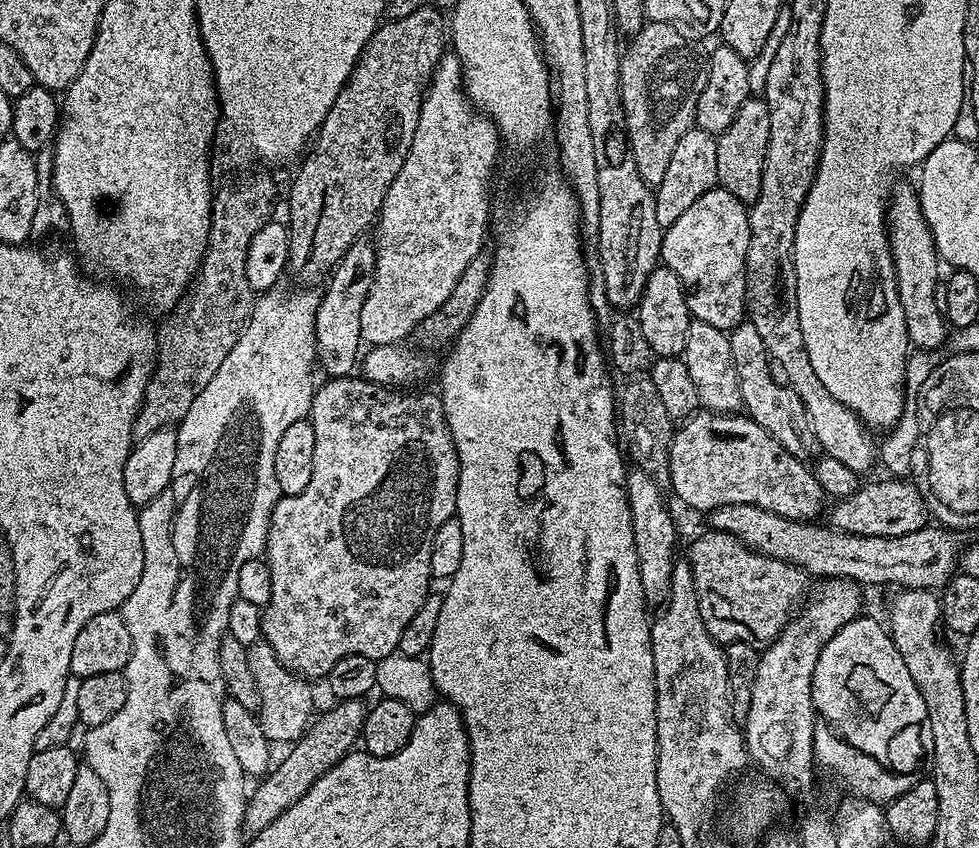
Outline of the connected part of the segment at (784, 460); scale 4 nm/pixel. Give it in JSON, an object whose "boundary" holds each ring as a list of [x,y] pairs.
{"boundary":[[[707,410],[697,411],[688,417],[675,429],[672,445],[670,446],[670,470],[668,471],[670,488],[676,491],[676,496],[688,508],[693,508],[696,512],[707,514],[713,512],[718,506],[734,506],[735,504],[745,504],[746,506],[756,506],[762,510],[770,510],[774,514],[778,514],[787,520],[803,520],[812,522],[817,519],[819,512],[825,511],[824,503],[826,497],[822,486],[818,486],[815,471],[805,461],[799,460],[794,454],[790,454],[790,450],[786,450],[778,442],[774,442],[774,438],[770,438],[770,434],[766,434],[766,430],[762,430],[762,426],[758,426],[758,422],[754,422],[747,414],[721,414],[718,412],[709,412]]]}

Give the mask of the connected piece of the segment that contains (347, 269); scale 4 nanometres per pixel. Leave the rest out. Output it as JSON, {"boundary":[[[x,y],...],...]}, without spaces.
{"boundary":[[[358,239],[352,243],[350,250],[346,250],[327,277],[328,289],[322,292],[320,304],[316,307],[316,359],[322,372],[324,368],[323,375],[328,378],[349,375],[355,369],[352,367],[358,364],[358,313],[374,267],[374,252],[366,241]]]}

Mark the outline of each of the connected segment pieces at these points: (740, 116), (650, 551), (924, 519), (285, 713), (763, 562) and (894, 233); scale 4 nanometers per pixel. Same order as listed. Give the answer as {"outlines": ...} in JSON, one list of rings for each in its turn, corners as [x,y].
{"outlines":[[[[750,98],[742,102],[734,122],[716,136],[718,146],[717,185],[746,206],[751,206],[762,190],[762,166],[766,162],[766,146],[770,142],[770,110],[763,98]]],[[[632,466],[624,477],[624,492],[628,495],[628,505],[634,526],[634,546],[638,554],[638,574],[642,578],[642,594],[649,605],[663,605],[668,598],[672,566],[677,559],[676,524],[664,505],[661,485],[641,468]]],[[[885,478],[877,484],[857,487],[854,494],[835,501],[827,513],[827,523],[837,532],[859,536],[901,536],[917,532],[929,523],[930,513],[915,484],[904,478]]],[[[266,643],[252,644],[247,648],[248,666],[253,671],[254,682],[257,683],[260,707],[258,719],[266,738],[270,742],[288,740],[295,742],[308,731],[312,712],[312,688],[307,679],[291,672],[274,654],[270,645]]],[[[711,530],[705,533],[686,553],[694,574],[702,622],[721,646],[746,642],[746,646],[757,650],[767,648],[779,638],[781,630],[801,607],[809,577],[803,568],[763,556],[730,534]]],[[[897,187],[893,191],[886,213],[886,231],[892,251],[892,265],[896,271],[896,289],[906,314],[906,334],[917,349],[933,350],[946,340],[946,321],[935,305],[935,290],[941,279],[942,261],[930,234],[930,226],[920,209],[920,197],[913,189],[911,192],[908,188]]]]}

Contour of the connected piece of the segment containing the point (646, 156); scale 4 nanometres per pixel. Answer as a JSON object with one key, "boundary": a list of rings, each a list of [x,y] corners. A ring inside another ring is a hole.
{"boundary":[[[645,23],[631,37],[632,45],[626,48],[620,61],[620,105],[624,111],[624,128],[628,132],[628,148],[639,176],[649,186],[660,184],[674,146],[678,146],[682,134],[686,134],[686,130],[695,125],[698,98],[706,86],[708,70],[705,57],[696,53],[695,46],[687,38],[689,39],[675,24]]]}

